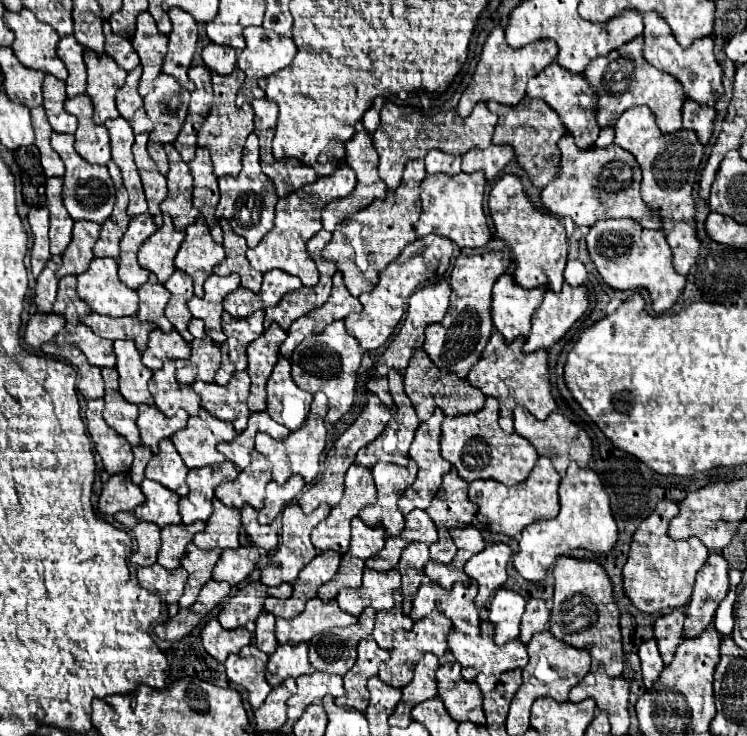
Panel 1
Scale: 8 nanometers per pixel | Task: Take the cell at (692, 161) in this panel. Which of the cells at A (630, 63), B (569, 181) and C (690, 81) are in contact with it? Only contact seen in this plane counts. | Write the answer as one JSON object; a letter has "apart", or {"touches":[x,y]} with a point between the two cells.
{"A":{"touches":[653,116]},"B":{"touches":[640,182]},"C":"apart"}

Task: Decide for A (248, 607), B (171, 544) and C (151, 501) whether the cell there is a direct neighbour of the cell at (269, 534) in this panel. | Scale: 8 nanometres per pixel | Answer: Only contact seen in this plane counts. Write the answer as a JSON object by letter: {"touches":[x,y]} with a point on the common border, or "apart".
{"A":"apart","B":"apart","C":"apart"}

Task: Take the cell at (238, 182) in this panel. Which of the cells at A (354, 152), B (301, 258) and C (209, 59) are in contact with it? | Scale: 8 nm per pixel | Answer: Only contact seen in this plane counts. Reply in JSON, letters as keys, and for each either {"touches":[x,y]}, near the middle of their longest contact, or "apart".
{"A":"apart","B":{"touches":[271,227]},"C":"apart"}

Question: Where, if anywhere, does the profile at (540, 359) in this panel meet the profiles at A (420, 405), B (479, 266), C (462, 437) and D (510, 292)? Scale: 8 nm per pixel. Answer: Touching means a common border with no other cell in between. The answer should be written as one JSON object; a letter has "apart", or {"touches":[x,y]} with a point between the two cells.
{"A":{"touches":[476,388]},"B":{"touches":[481,354]},"C":{"touches":[498,415]},"D":{"touches":[504,338]}}

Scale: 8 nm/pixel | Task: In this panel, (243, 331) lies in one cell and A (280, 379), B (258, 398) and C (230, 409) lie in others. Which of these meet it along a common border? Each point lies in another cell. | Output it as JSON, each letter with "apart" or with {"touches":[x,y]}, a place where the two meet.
{"A":"apart","B":{"touches":[248,346]},"C":{"touches":[233,373]}}

